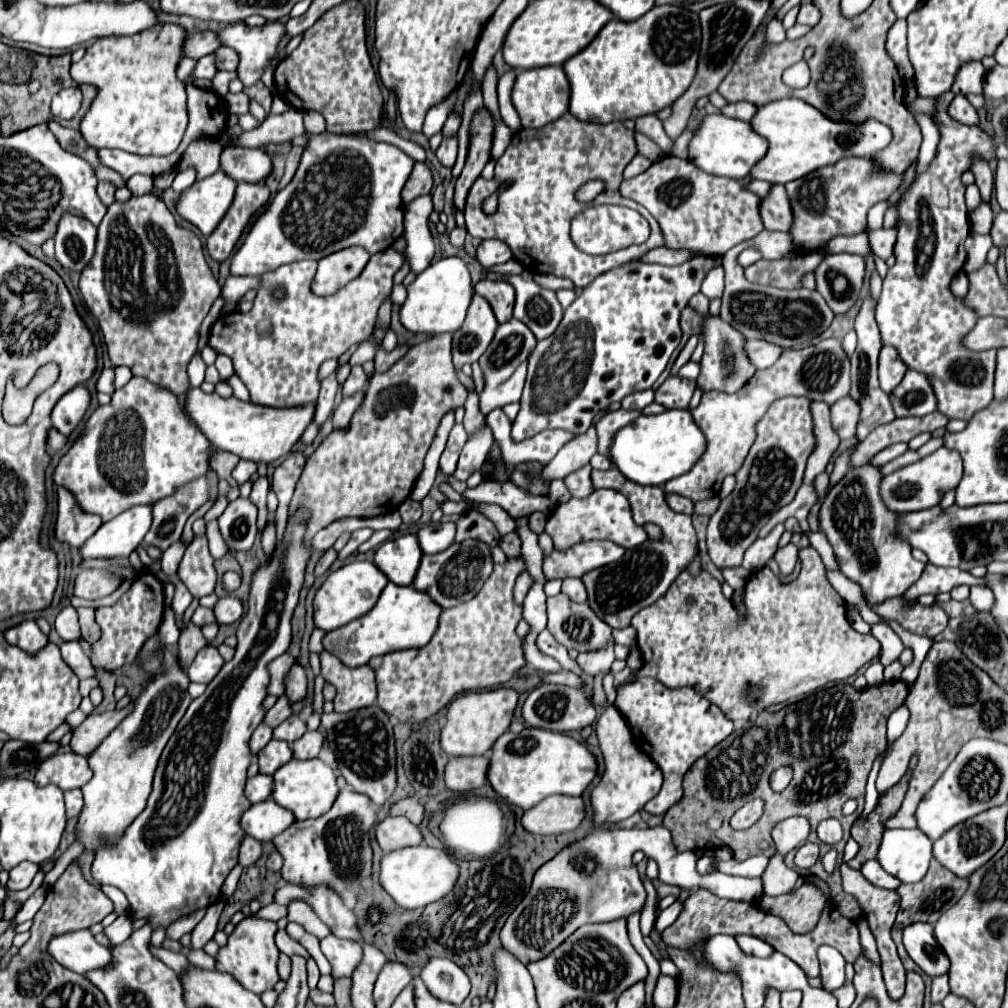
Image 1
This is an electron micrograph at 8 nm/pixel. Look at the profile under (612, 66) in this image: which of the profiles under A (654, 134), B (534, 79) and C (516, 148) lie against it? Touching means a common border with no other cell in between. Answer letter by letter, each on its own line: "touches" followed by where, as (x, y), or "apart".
A: touches (645, 115)
B: touches (569, 86)
C: touches (593, 121)

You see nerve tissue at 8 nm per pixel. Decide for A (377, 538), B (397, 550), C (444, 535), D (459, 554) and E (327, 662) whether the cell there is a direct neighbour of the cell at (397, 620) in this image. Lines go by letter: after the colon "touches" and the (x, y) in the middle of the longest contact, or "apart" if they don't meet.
A: apart
B: touches (399, 584)
C: apart
D: touches (429, 596)
E: touches (342, 662)

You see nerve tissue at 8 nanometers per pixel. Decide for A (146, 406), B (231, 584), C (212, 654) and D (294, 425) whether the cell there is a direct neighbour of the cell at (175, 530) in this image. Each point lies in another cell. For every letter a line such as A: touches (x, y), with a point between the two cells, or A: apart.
A: touches (179, 488)
B: apart
C: apart
D: apart

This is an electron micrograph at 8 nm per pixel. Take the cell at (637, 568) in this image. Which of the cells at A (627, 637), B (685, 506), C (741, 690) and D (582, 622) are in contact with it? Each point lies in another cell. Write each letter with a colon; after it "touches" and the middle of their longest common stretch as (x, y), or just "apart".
A: touches (620, 628)
B: touches (672, 508)
C: touches (657, 598)
D: touches (598, 615)

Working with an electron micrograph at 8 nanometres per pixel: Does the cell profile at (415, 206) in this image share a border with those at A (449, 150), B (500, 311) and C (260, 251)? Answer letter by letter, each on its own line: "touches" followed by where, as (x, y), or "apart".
A: apart
B: apart
C: touches (403, 220)

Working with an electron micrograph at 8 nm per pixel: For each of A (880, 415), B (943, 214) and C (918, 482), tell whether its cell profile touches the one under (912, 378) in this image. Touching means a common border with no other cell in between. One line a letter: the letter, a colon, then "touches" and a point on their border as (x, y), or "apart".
A: touches (892, 406)
B: touches (929, 384)
C: apart

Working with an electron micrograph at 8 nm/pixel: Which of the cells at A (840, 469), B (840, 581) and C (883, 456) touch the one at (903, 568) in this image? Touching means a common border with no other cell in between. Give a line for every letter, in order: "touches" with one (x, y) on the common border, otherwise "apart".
A: touches (839, 480)
B: touches (852, 580)
C: touches (888, 461)

